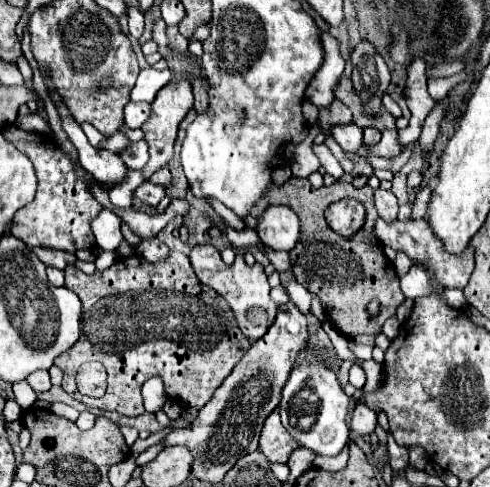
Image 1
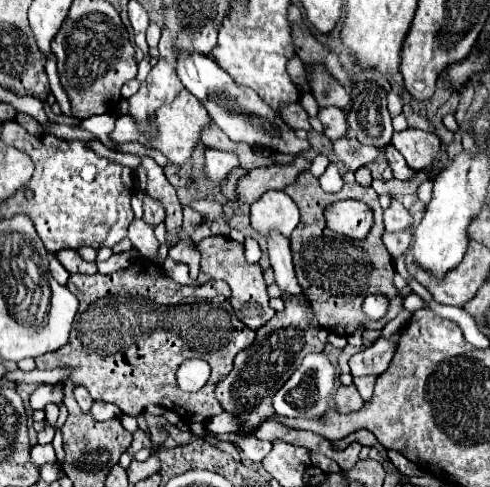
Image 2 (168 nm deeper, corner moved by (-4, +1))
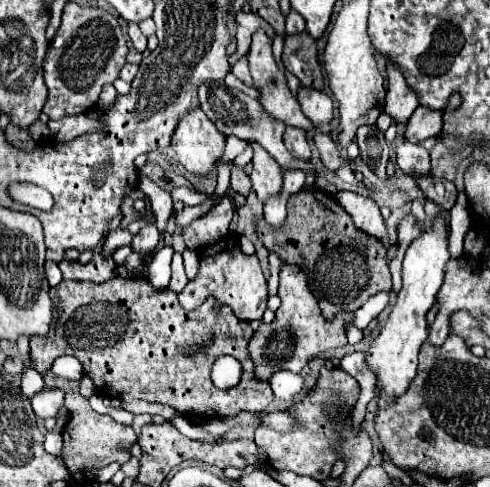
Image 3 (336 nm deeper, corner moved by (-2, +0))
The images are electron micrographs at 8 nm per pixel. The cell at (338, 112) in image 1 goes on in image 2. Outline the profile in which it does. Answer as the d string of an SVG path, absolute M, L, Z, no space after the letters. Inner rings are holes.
M321 66L311 68L311 92L321 108L337 106L345 110L351 104L349 92L335 78L331 78Z

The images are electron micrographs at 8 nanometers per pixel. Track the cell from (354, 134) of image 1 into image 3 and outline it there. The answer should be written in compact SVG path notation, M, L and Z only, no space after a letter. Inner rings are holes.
M299 87L297 101L301 105L301 111L315 123L329 123L333 119L333 101L325 91L313 89L313 87Z

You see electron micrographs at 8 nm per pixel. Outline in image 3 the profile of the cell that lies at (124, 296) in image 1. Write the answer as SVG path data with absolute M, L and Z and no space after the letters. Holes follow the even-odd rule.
M113 277L101 285L61 281L49 291L55 303L55 327L45 337L31 337L31 355L39 373L47 371L53 359L61 355L75 355L93 381L99 395L121 401L143 399L151 403L165 403L175 407L185 417L233 417L243 411L263 411L273 399L273 391L263 381L263 395L255 377L247 345L255 329L241 321L229 307L221 313L213 311L213 301L207 299L195 311L185 311L177 303L177 293L157 291L147 279ZM213 335L213 345L201 349L195 357L177 355L177 347L201 343ZM223 353L231 353L243 363L241 383L233 389L221 391L211 385L211 365Z

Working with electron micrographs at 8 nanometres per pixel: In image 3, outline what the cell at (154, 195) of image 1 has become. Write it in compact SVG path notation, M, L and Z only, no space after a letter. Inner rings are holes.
M147 225L143 227L131 241L131 249L137 251L137 253L145 253L143 259L149 259L157 247L157 241L159 241L159 231L157 231L157 225Z

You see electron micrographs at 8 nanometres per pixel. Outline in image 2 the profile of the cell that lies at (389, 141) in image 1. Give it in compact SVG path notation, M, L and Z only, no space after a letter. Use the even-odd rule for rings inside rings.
M407 128L403 132L393 132L391 144L403 154L411 170L421 170L433 162L439 150L439 138L431 132Z

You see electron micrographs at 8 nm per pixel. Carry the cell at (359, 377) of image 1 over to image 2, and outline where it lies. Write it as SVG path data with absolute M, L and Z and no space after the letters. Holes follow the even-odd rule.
M401 332L393 334L391 340L383 340L379 338L375 344L363 348L361 352L357 352L351 360L349 360L349 366L351 366L351 374L353 376L369 376L369 374L383 374L395 354L395 344L397 344L397 338L399 338Z

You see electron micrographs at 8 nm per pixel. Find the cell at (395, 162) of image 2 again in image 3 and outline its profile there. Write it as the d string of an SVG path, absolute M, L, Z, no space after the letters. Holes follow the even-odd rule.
M427 175L427 177L415 177L415 181L421 185L421 189L425 191L427 199L431 199L433 203L441 205L443 209L451 209L457 201L457 189L451 181L447 179L439 179L439 177L433 177L433 175Z

